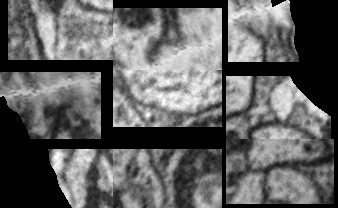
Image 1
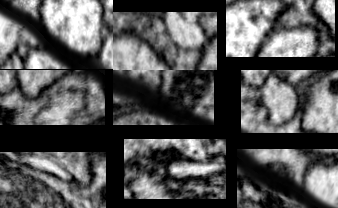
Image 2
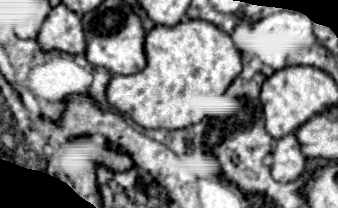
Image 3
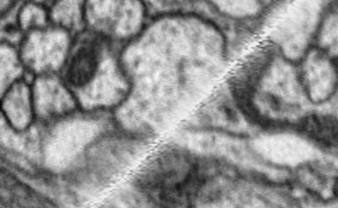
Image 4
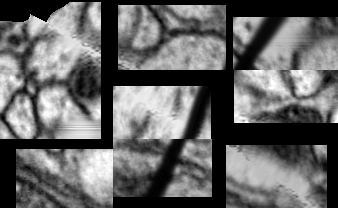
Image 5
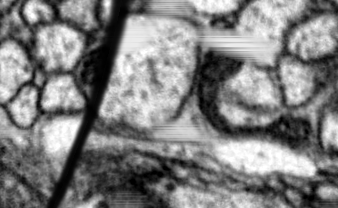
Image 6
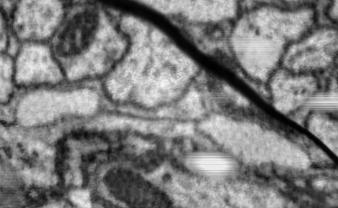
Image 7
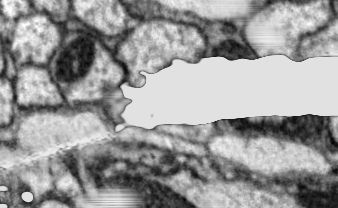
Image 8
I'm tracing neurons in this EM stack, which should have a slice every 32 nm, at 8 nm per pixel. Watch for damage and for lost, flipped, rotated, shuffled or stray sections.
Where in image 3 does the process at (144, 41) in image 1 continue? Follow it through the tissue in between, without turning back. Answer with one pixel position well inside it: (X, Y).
(114, 35)

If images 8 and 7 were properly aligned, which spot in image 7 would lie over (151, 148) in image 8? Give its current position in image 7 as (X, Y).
(134, 133)

